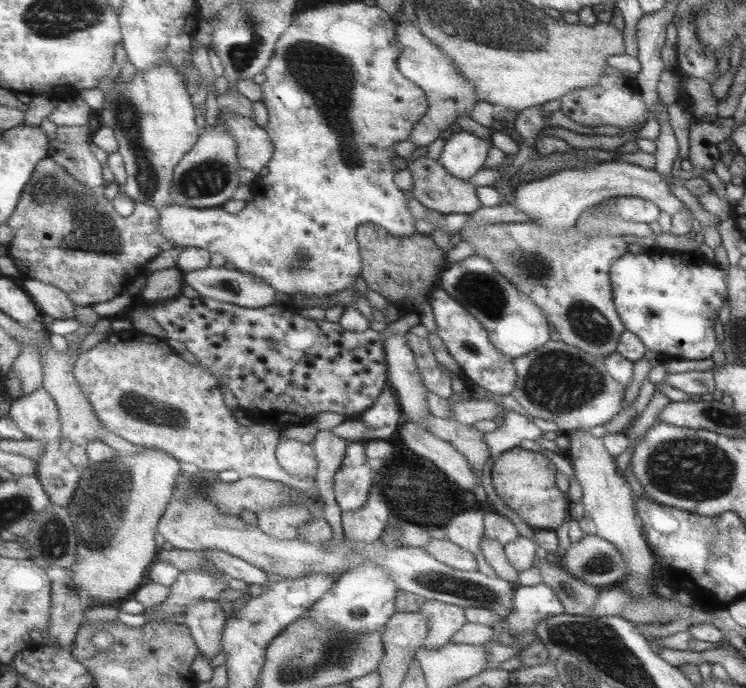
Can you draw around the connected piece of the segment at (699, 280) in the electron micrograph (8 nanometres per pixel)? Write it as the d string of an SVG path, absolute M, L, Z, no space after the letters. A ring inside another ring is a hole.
M659 247L641 254L625 252L611 266L612 293L616 311L625 329L633 332L647 350L675 359L703 360L715 350L713 322L719 310L727 307L726 270L720 266L695 262L690 253L677 253Z

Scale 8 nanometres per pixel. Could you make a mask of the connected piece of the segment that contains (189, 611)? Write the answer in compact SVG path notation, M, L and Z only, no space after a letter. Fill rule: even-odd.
M216 600L195 601L185 609L181 617L183 623L192 630L200 653L211 660L223 647L225 639L225 623L227 616Z

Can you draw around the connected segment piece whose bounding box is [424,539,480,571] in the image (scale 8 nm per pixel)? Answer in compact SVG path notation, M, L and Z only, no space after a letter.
M432 539L424 546L424 550L436 560L452 568L467 571L480 570L476 557L469 550L450 542L449 539Z

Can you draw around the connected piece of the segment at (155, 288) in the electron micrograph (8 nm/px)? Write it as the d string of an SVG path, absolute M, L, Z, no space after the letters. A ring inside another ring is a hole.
M178 266L150 272L146 277L145 287L139 294L151 303L178 297L186 285L185 272Z

